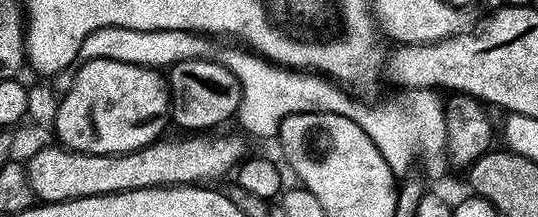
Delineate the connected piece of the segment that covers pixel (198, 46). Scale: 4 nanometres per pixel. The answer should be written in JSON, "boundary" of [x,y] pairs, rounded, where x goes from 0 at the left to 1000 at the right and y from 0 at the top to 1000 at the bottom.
{"boundary":[[[206,120],[177,138],[154,194],[149,272],[199,267],[214,286],[257,295],[268,313],[312,323],[323,295],[349,276],[390,276],[407,286],[437,341],[448,401],[448,484],[439,548],[470,627],[500,645],[522,604],[522,567],[548,525],[606,516],[652,544],[697,654],[704,710],[727,765],[732,811],[753,820],[773,747],[775,719],[790,751],[790,774],[805,811],[820,811],[831,779],[831,562],[827,479],[814,429],[801,406],[766,410],[762,461],[716,461],[710,479],[677,479],[656,442],[647,442],[632,382],[580,341],[571,323],[524,313],[454,217],[424,221],[424,198],[405,194],[381,157],[348,138],[243,138]]]}

